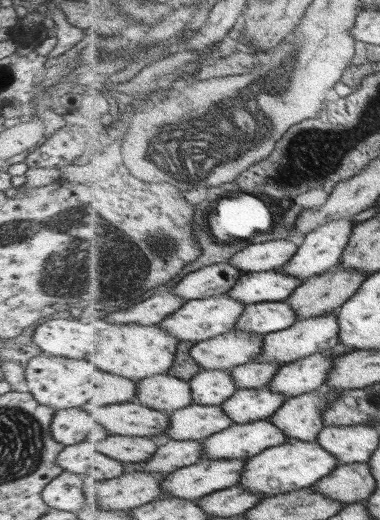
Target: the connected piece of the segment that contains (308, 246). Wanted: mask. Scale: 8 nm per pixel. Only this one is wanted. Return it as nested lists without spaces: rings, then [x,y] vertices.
[[[352,218],[330,220],[302,237],[298,252],[282,271],[302,281],[328,272],[343,259],[355,228]]]

